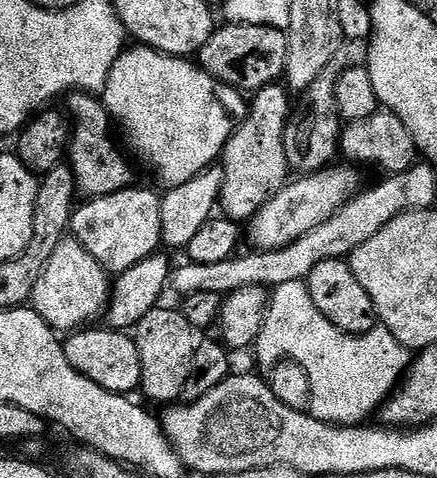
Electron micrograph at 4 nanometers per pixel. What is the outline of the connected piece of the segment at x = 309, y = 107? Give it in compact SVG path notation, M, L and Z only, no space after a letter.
M350 40L341 44L338 54L328 63L328 68L310 86L299 93L300 105L291 109L288 124L284 127L284 149L289 169L296 174L323 172L337 159L340 151L340 133L342 121L340 111L334 98L336 78L347 68L358 68L367 65L368 45L362 40Z

